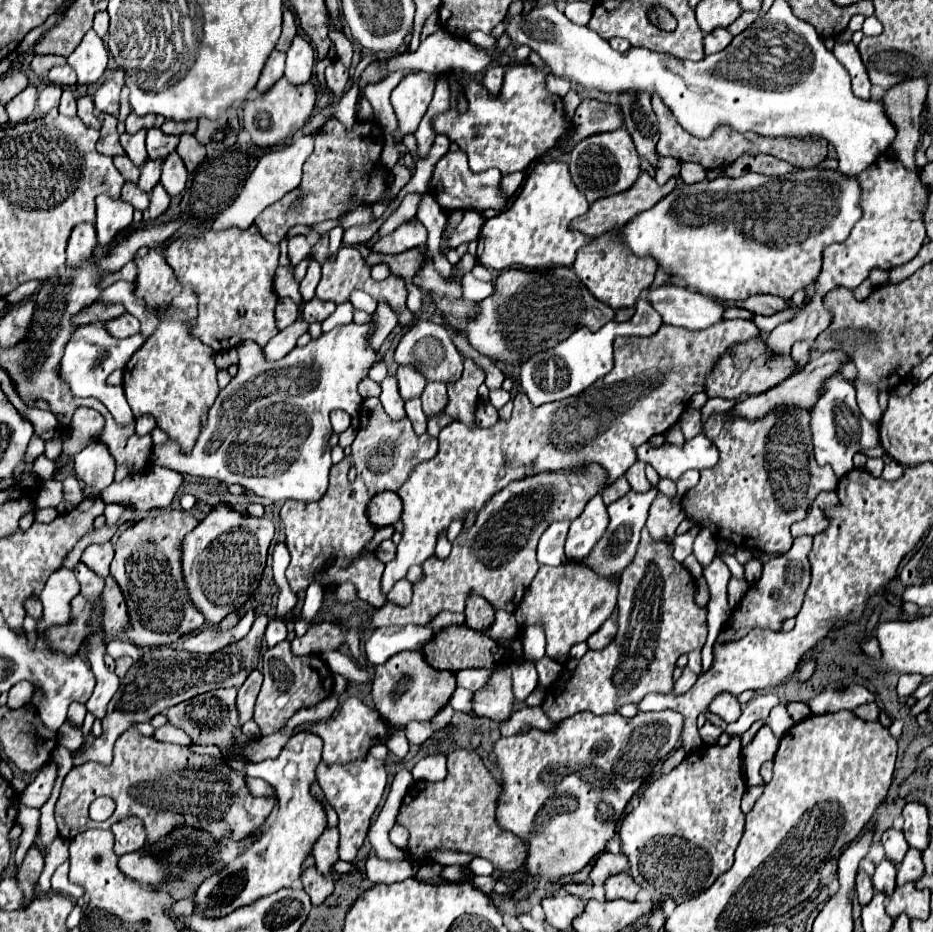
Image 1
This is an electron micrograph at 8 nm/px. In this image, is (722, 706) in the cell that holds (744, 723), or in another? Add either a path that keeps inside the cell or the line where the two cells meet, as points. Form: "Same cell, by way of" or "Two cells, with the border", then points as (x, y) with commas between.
Two cells, with the border (706, 711), (713, 713), (714, 715), (717, 715), (726, 723), (735, 723), (740, 718), (743, 708)

